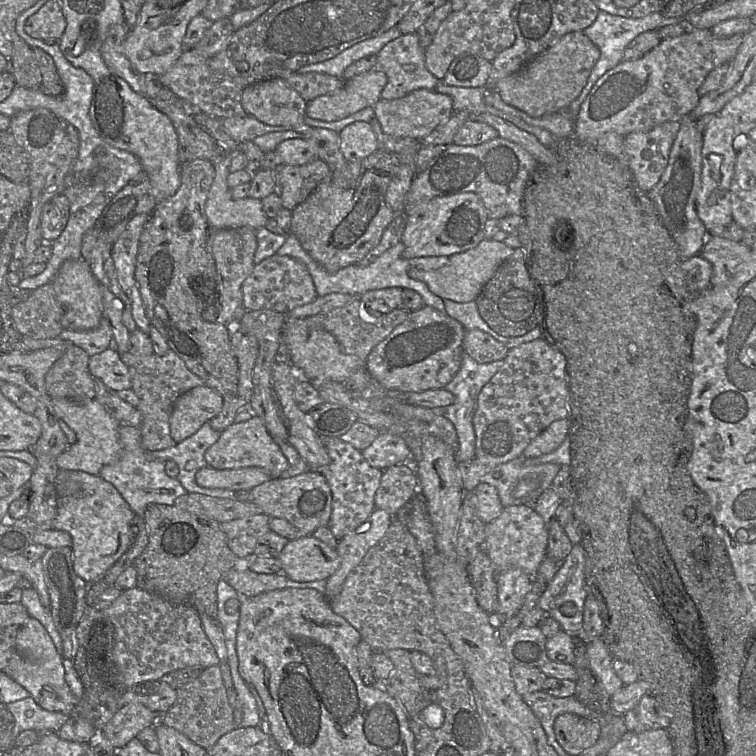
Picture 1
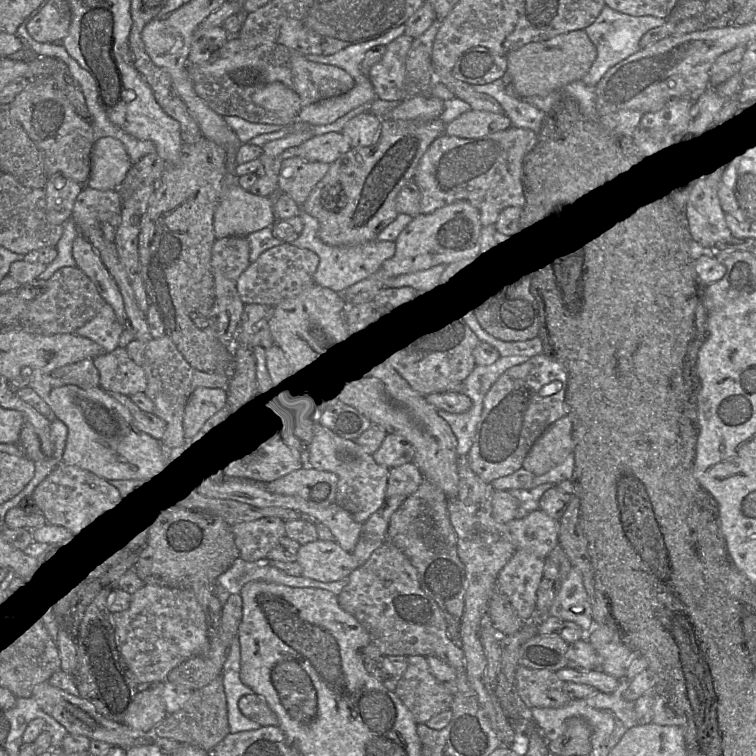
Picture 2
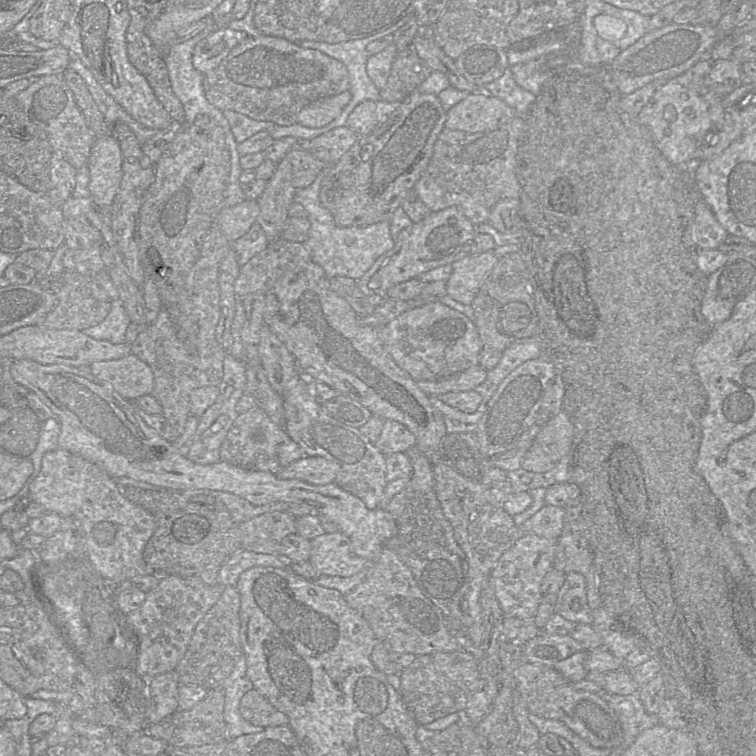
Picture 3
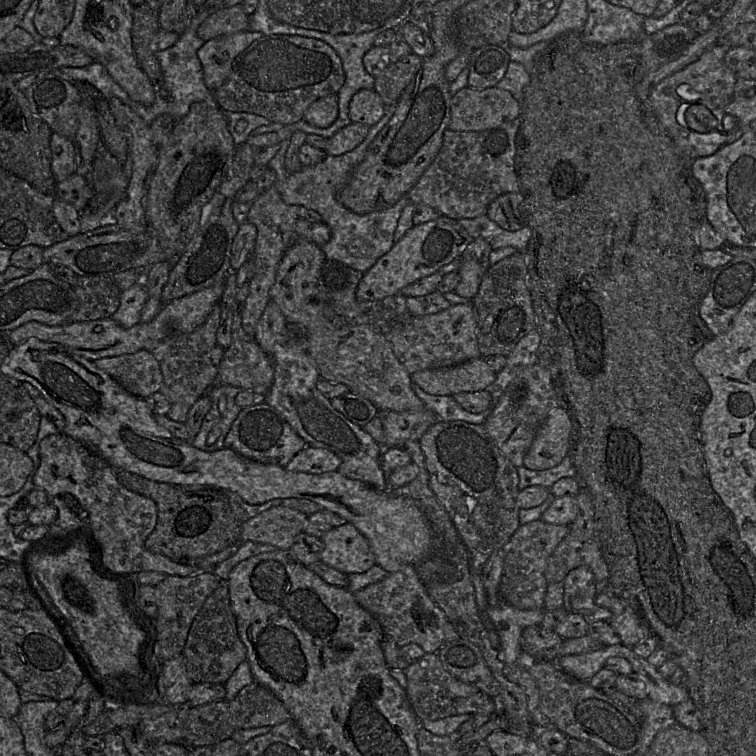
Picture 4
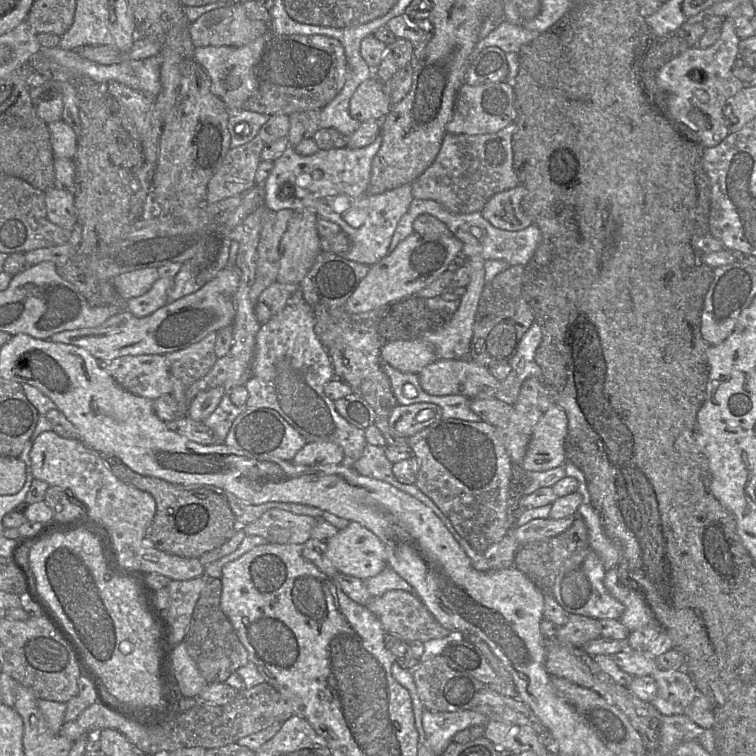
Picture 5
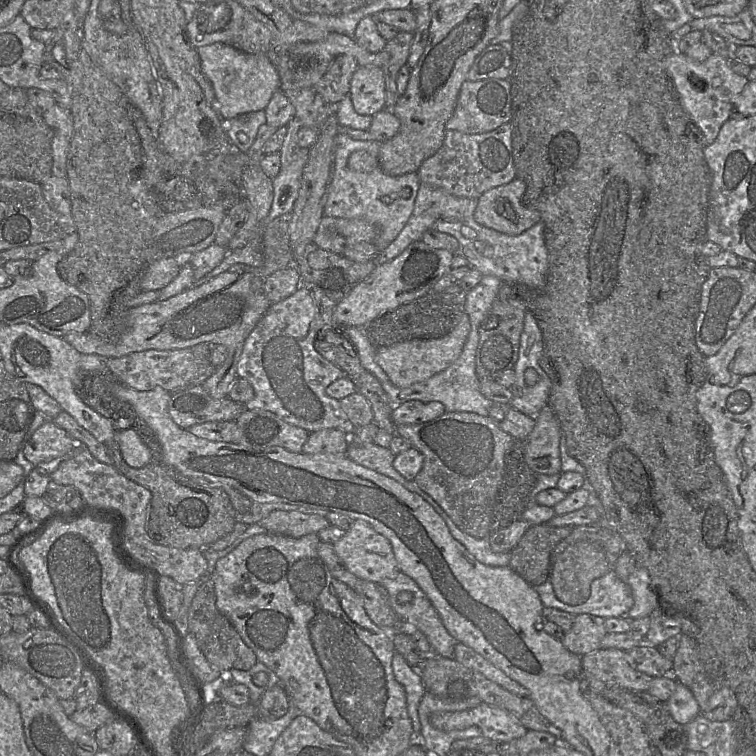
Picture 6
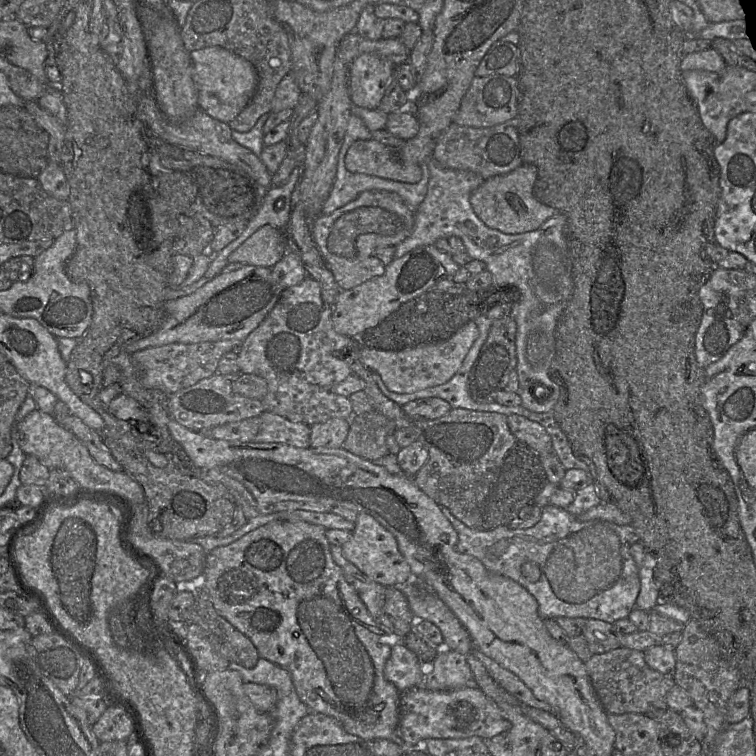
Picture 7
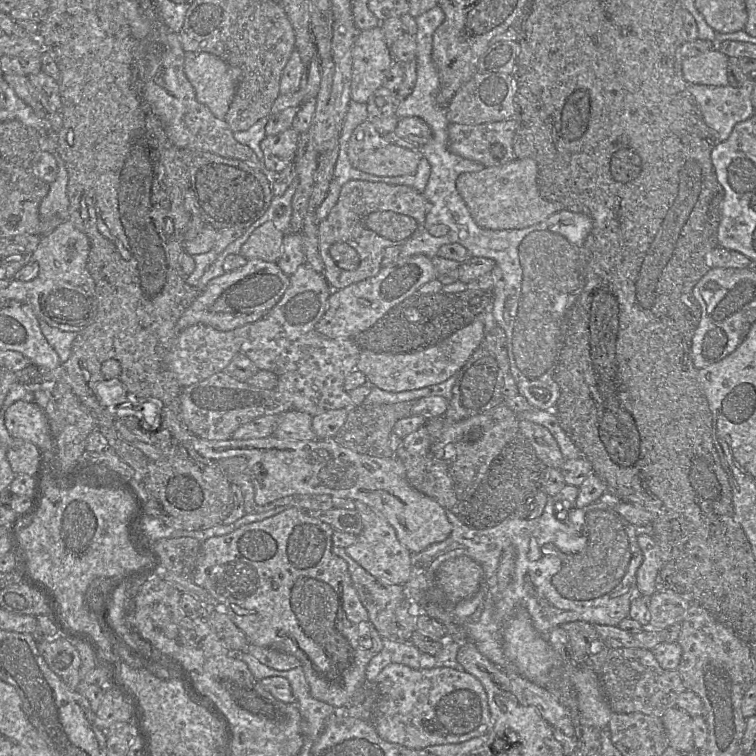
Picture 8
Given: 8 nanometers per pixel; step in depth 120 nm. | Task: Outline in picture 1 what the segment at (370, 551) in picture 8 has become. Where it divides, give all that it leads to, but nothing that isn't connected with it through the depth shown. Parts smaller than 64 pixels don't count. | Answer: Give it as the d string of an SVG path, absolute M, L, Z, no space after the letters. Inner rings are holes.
M312 535L290 540L278 559L282 573L296 582L326 581L340 566L336 549Z

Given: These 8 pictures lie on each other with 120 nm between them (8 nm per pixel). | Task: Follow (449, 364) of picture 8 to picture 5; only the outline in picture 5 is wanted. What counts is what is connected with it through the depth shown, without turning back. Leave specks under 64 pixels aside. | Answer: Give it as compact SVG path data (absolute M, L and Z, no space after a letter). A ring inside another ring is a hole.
M421 339L385 343L380 359L398 371L414 374L438 360L433 347Z

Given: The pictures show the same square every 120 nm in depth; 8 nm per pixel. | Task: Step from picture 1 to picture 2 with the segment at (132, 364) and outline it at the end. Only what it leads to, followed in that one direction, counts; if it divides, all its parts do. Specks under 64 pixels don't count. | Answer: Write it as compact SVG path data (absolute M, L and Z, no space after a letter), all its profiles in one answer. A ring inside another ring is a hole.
M166 335L149 341L133 340L125 347L128 356L140 366L147 378L143 393L153 402L157 417L165 422L161 444L179 444L184 435L182 426L185 405L192 392L198 387L226 389L230 375L225 372L202 372L193 368L179 352L173 341Z

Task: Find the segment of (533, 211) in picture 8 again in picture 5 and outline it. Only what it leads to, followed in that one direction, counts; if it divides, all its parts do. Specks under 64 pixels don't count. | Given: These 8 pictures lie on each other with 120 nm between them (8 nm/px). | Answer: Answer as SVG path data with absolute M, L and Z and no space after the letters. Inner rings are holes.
M522 184L496 193L487 200L481 214L495 228L508 231L523 230L533 223L521 209L525 194L526 188Z

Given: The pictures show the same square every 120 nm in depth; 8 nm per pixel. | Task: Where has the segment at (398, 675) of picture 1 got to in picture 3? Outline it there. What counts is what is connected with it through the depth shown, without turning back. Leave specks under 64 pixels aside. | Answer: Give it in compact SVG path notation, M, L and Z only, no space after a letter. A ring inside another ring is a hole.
M430 654L420 655L400 672L400 694L417 723L426 725L448 714L465 710L469 694L456 686L435 665Z

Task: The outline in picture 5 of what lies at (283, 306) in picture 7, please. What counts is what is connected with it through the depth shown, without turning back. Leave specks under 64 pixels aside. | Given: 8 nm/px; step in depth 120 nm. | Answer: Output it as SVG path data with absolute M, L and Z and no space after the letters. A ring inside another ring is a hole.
M293 299L281 312L260 326L251 363L251 376L244 387L249 397L246 408L270 408L277 411L307 442L331 442L344 451L342 465L353 468L367 444L365 430L357 428L336 410L334 401L324 393L324 386L335 378L332 361L315 333L315 315L304 299Z

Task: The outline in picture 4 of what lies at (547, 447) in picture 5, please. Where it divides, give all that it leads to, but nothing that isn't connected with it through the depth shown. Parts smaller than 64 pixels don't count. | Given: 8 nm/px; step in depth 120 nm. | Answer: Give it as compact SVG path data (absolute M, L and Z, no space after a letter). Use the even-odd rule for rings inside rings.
M562 407L552 410L541 424L524 457L523 466L529 470L553 468L567 457L572 422Z

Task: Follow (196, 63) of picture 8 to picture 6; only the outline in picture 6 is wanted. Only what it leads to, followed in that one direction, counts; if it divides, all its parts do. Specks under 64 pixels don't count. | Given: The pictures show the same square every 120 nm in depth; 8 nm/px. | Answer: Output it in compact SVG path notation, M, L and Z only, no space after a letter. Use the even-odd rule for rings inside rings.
M223 43L198 47L196 50L201 70L212 84L217 111L224 121L265 110L274 92L280 89L277 69L266 54L244 53Z

